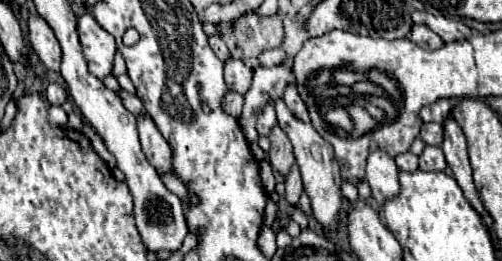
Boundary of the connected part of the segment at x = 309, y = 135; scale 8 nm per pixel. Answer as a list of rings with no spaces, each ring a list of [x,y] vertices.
[[[275,99],[273,107],[277,111],[277,123],[279,123],[279,127],[289,135],[289,139],[293,143],[293,153],[295,153],[295,159],[297,159],[299,169],[301,169],[303,187],[305,187],[305,191],[311,197],[311,207],[313,207],[315,219],[325,229],[335,229],[335,225],[337,225],[337,213],[341,209],[341,175],[339,175],[339,165],[335,161],[331,145],[315,131],[315,127],[311,123],[299,121],[287,109],[287,105],[285,105],[283,99]]]

